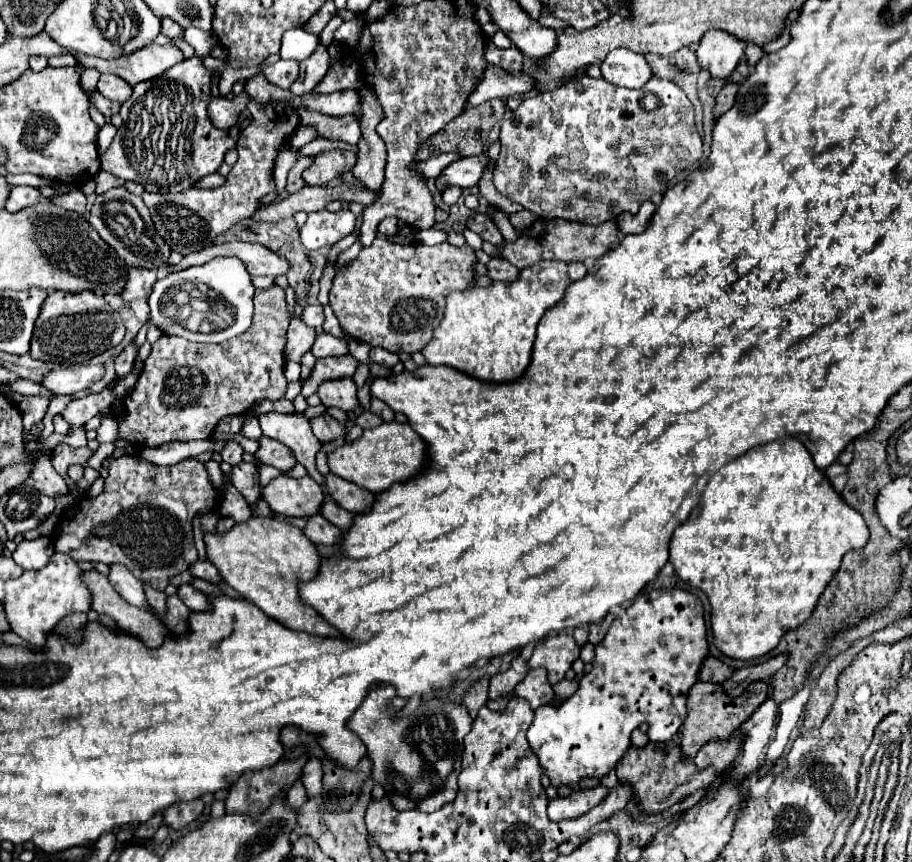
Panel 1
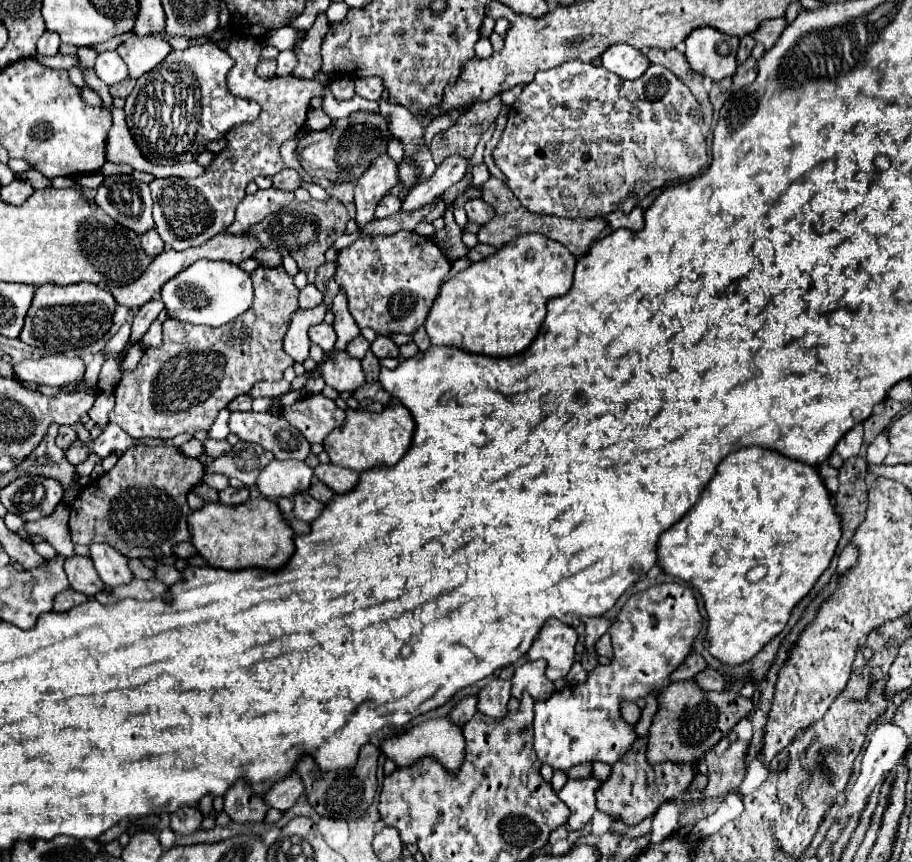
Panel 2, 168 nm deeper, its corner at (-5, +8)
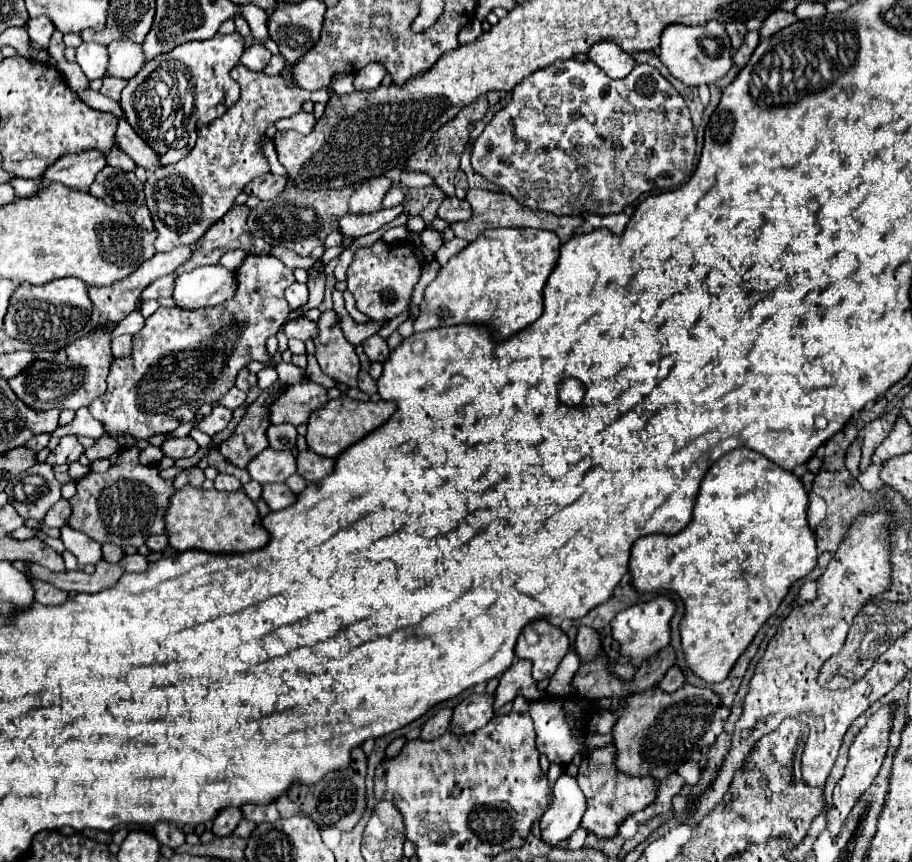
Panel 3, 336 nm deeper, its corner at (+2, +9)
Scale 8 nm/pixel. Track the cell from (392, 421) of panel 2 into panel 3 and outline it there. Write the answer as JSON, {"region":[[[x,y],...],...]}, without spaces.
{"region":[[[343,397],[343,399],[331,399],[325,407],[315,409],[309,415],[307,421],[307,445],[311,451],[325,455],[325,457],[337,457],[339,451],[345,451],[349,445],[357,443],[359,439],[363,439],[367,433],[371,433],[373,429],[377,429],[379,425],[383,425],[393,413],[395,413],[395,403],[393,401],[357,401],[351,397]]]}

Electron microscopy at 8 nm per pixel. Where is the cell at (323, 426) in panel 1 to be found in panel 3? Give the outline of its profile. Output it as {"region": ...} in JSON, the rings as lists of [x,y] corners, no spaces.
{"region":[[[305,377],[299,383],[287,385],[283,393],[269,405],[269,421],[273,425],[291,423],[297,427],[307,423],[309,413],[323,407],[327,401],[327,389]]]}

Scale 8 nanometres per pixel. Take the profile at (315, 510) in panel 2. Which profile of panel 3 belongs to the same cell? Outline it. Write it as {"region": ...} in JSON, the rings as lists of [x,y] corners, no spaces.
{"region":[[[265,483],[263,485],[263,501],[271,511],[281,511],[295,501],[295,493],[285,487],[285,483]]]}

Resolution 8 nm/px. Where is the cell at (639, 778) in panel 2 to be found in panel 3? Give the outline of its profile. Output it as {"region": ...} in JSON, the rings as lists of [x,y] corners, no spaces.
{"region":[[[609,745],[599,747],[599,749],[583,755],[583,761],[579,765],[577,783],[587,797],[587,811],[583,813],[581,827],[587,833],[597,835],[599,839],[615,837],[619,823],[627,815],[637,813],[637,811],[645,809],[649,803],[653,803],[655,793],[657,793],[655,779],[651,779],[651,777],[629,777],[629,775],[617,773],[613,767],[613,747],[609,747]]]}

